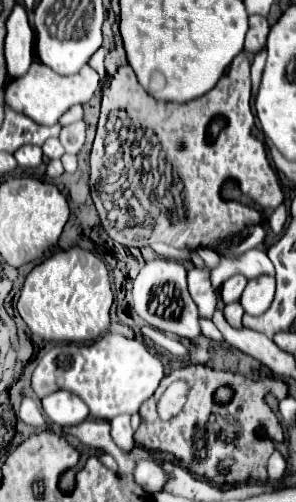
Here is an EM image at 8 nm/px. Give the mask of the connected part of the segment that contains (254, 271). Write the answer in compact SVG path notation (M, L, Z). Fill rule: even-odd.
M251 249L237 259L221 259L219 267L211 271L211 283L213 287L221 287L225 279L229 279L233 273L243 273L247 279L259 277L259 275L271 275L273 263L267 259L267 253L261 249Z

